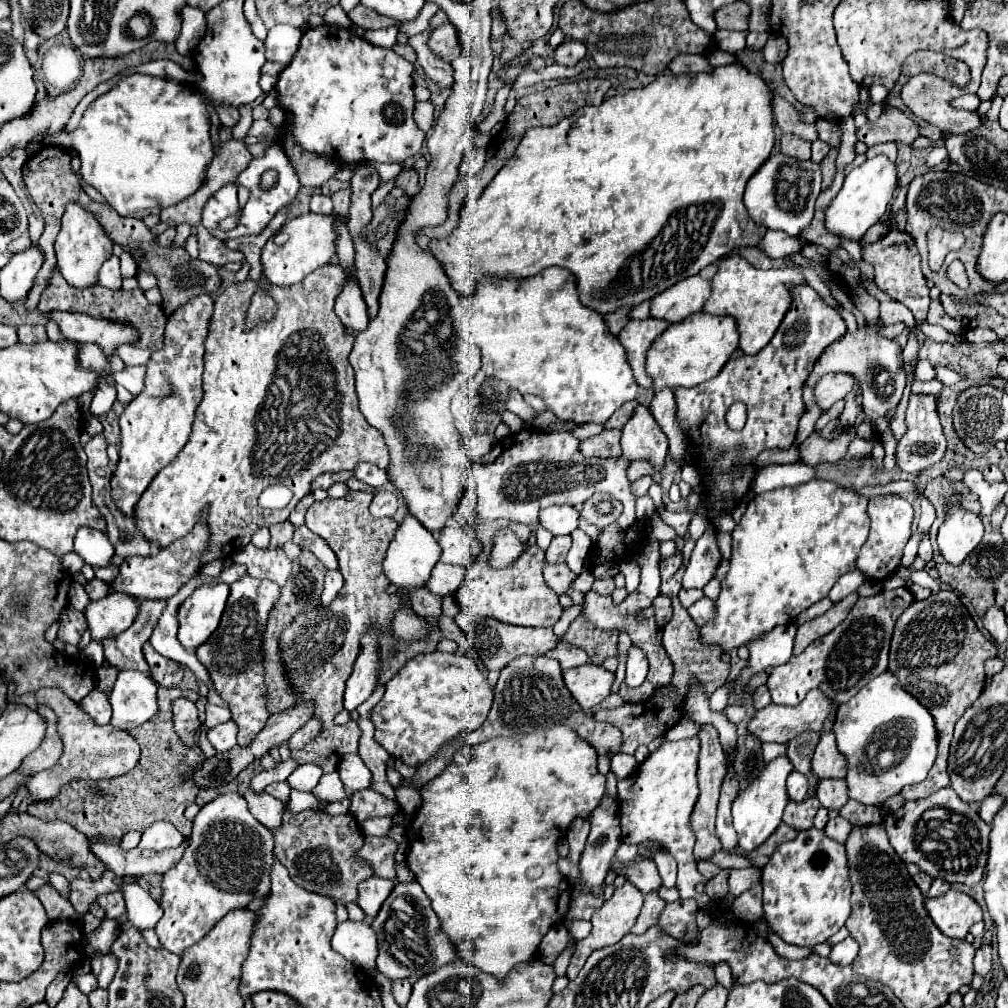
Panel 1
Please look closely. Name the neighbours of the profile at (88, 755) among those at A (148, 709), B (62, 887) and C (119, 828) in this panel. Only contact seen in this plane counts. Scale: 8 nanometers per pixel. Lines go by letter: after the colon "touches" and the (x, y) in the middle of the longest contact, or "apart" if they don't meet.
A: touches (118, 728)
B: apart
C: touches (98, 780)

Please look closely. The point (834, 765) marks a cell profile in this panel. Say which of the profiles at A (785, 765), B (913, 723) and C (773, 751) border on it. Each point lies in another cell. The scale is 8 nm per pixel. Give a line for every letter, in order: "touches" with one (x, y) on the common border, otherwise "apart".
A: apart
B: touches (840, 753)
C: apart

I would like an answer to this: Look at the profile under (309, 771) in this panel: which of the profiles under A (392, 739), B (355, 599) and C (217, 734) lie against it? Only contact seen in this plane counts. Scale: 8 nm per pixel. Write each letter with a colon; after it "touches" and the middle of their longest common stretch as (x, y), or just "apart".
A: apart
B: touches (314, 763)
C: apart

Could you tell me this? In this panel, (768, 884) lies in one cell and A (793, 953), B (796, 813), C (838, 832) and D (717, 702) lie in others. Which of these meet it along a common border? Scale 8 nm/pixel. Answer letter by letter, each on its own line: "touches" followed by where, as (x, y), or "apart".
A: touches (785, 941)
B: touches (805, 830)
C: touches (832, 837)
D: apart

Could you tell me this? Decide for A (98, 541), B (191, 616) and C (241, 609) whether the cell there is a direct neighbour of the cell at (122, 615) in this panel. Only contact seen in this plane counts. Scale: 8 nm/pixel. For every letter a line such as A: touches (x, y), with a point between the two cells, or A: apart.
A: apart
B: apart
C: apart

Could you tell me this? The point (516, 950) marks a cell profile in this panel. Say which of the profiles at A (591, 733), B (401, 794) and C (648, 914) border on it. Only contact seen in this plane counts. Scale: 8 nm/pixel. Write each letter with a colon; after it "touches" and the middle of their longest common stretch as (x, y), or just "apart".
A: touches (541, 731)
B: touches (421, 796)
C: apart

